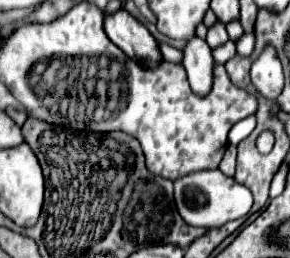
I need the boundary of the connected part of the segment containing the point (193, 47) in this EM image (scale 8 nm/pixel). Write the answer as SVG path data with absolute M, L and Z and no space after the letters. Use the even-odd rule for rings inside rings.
M192 38L184 48L184 68L188 72L190 88L198 96L210 94L214 66L216 62L212 56L212 48L202 38Z

